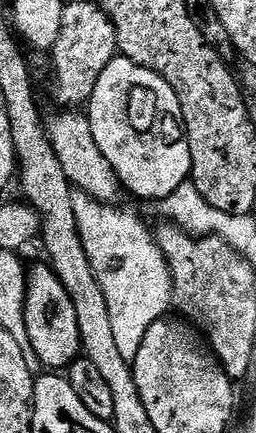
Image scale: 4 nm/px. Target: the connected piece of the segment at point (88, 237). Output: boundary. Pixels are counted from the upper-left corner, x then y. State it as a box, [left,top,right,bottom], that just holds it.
[75,193,172,363]

